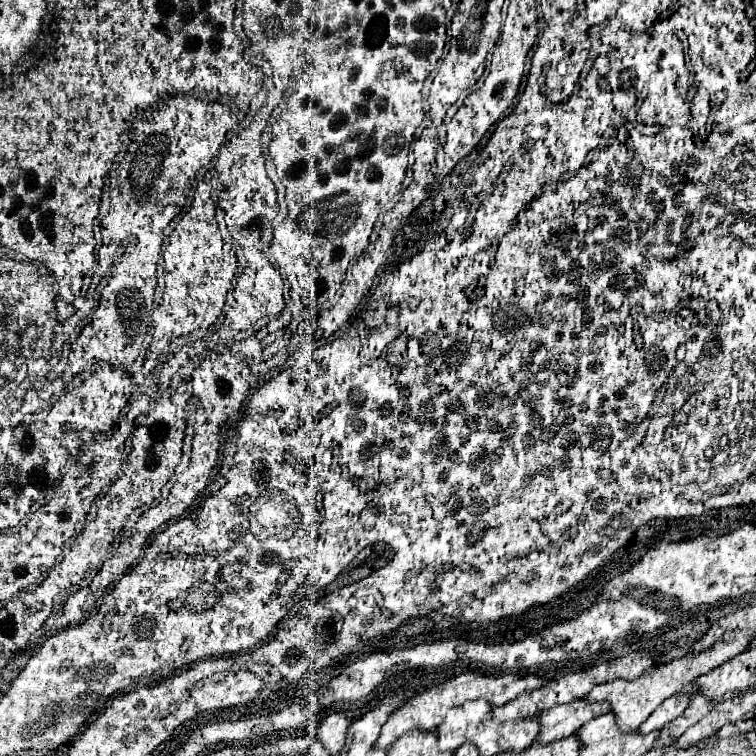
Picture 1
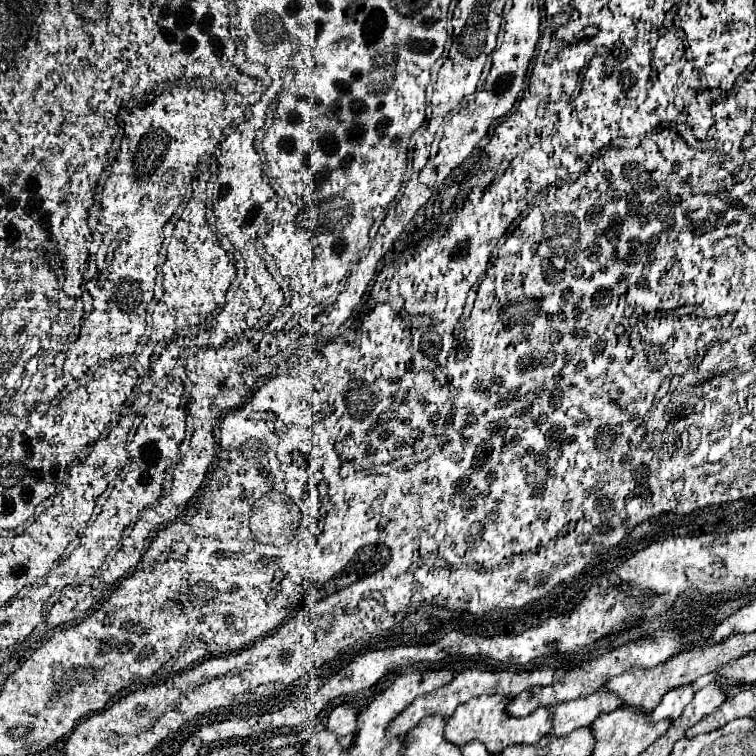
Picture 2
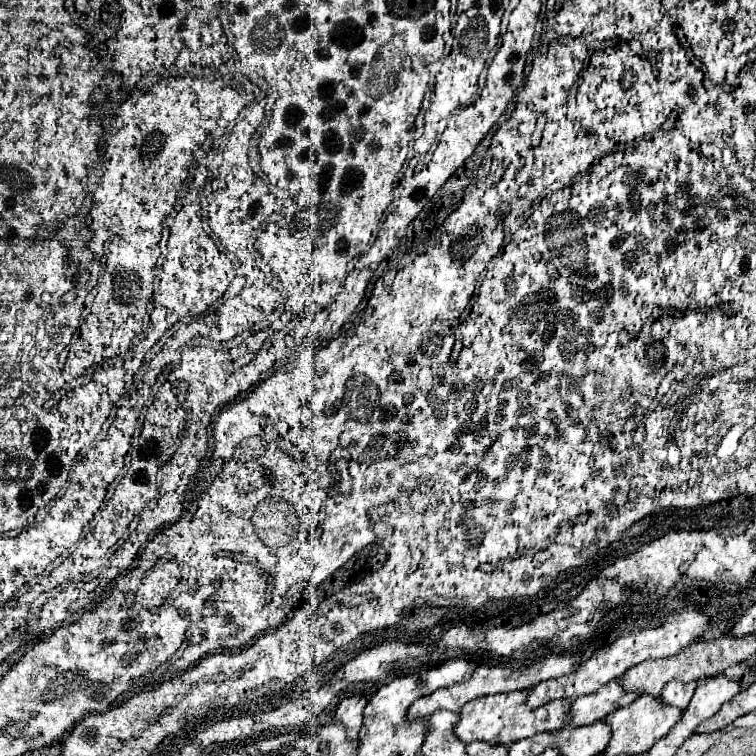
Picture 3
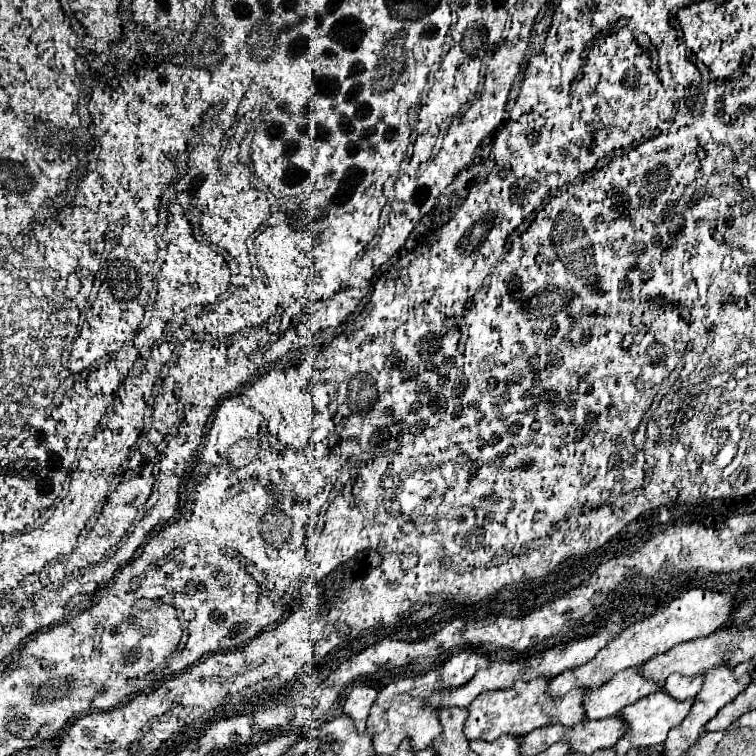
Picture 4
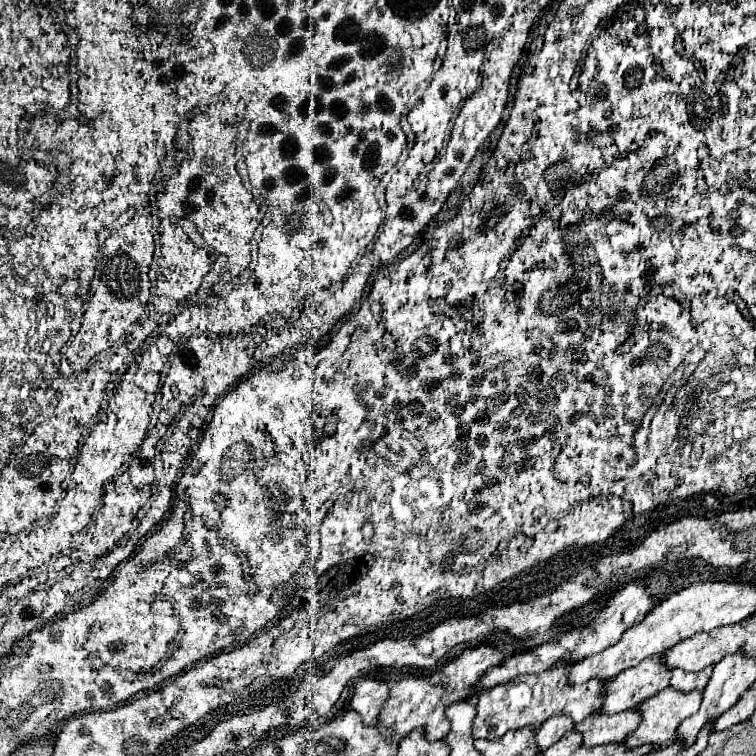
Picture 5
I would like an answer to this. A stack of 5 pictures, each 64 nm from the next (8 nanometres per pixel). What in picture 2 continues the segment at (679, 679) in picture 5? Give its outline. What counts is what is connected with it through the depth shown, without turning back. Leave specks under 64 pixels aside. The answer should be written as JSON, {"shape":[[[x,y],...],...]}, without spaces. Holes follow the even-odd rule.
{"shape":[[[680,686],[680,688],[674,688],[672,692],[668,692],[662,702],[658,704],[658,708],[652,712],[652,722],[660,722],[660,720],[674,720],[676,716],[680,716],[680,712],[692,702],[694,698],[694,692],[690,686]]]}

